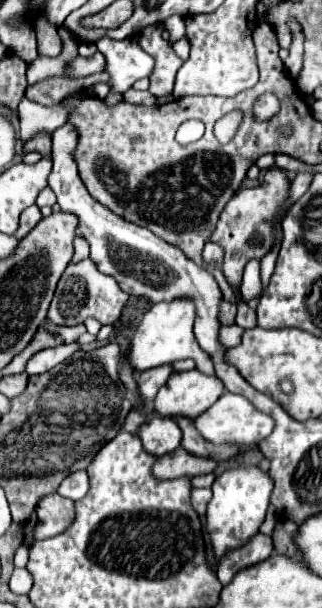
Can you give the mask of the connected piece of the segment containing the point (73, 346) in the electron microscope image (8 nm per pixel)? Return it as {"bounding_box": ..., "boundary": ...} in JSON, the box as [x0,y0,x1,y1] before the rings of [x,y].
{"bounding_box":[27,343,81,375],"boundary":[[[69,343],[69,345],[61,345],[55,349],[43,349],[39,353],[35,353],[29,363],[27,363],[27,373],[29,375],[37,375],[37,373],[45,373],[49,369],[53,369],[55,365],[63,363],[65,359],[69,359],[75,351],[79,351],[81,345],[79,343]]]}

